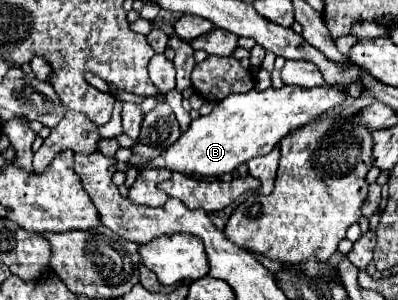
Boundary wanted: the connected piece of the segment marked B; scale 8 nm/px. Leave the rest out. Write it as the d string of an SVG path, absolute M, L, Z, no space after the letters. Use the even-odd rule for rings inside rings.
M283 86L279 90L275 88L267 88L263 92L257 90L249 90L247 94L231 94L225 100L217 102L213 106L213 112L207 116L199 116L197 120L191 122L191 126L179 136L179 140L171 146L167 146L157 158L151 158L149 162L141 164L139 170L145 168L169 168L173 172L179 172L183 176L223 176L223 174L231 174L235 172L241 164L245 164L249 158L253 156L261 156L261 154L269 154L273 150L273 146L287 136L295 126L303 126L313 122L315 118L319 118L323 112L337 108L341 102L345 100L345 94L337 88L331 86L319 86L319 88L295 88L295 86Z

